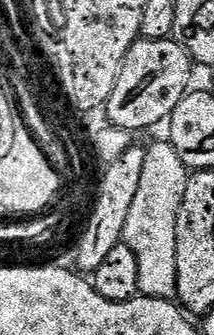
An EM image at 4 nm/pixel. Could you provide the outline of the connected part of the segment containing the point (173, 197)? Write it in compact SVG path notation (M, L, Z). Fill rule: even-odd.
M162 139L146 149L144 171L140 174L140 187L136 187L136 199L132 199L132 211L128 211L128 223L124 243L132 247L136 263L140 267L141 296L171 300L177 294L176 287L176 219L180 203L184 199L188 170L176 155L169 140Z

